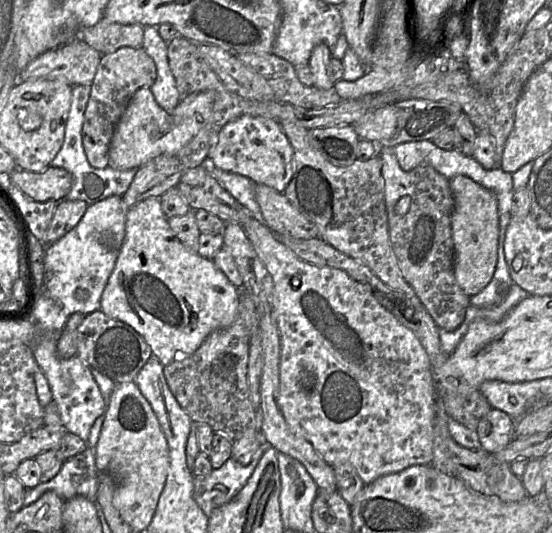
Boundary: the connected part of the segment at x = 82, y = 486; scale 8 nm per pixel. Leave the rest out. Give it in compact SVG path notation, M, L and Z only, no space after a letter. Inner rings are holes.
M94 446L65 460L60 472L52 480L26 489L23 507L31 505L49 491L55 492L63 500L80 495L95 501L99 487L97 471L99 474Z

